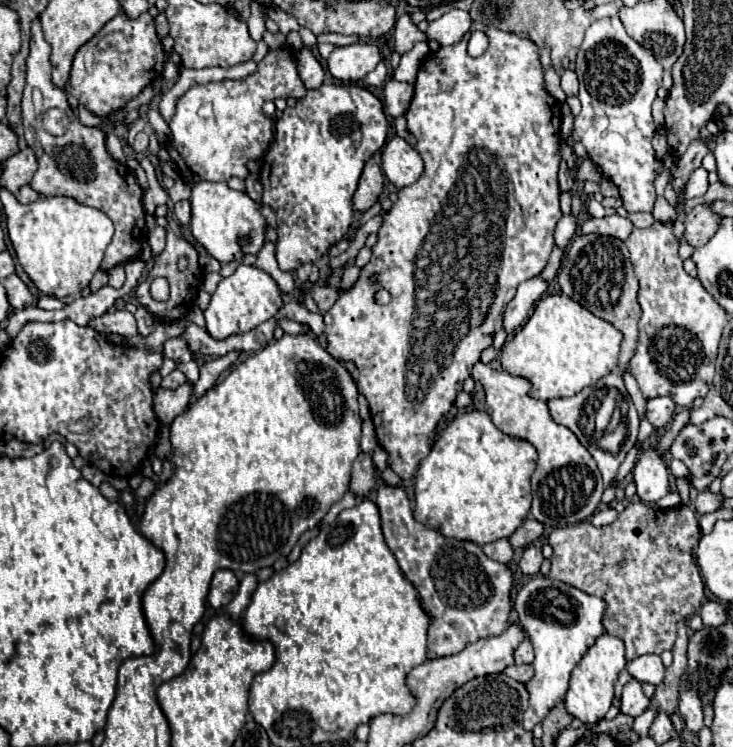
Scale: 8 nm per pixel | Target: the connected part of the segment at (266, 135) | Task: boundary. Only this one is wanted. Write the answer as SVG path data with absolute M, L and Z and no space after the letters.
M290 46L278 50L268 48L268 54L258 62L254 74L242 80L196 84L178 100L176 114L170 122L170 156L174 164L178 164L184 174L192 174L194 180L226 182L232 176L244 180L248 176L246 162L260 158L274 138L272 118L264 116L262 104L276 98L302 98L304 94L306 86L298 76L294 50Z

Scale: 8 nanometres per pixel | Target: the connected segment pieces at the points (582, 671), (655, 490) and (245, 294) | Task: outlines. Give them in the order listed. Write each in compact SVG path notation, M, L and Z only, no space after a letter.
M602 634L596 640L596 644L584 654L584 658L578 662L578 666L572 670L570 688L568 688L566 698L564 698L564 706L566 706L568 714L582 720L584 724L600 722L604 718L604 714L608 712L608 708L612 706L614 682L618 680L618 674L624 666L626 666L626 660L624 660L622 640L618 640L610 634Z
M656 446L644 448L634 466L634 482L638 486L638 498L654 506L660 498L670 492L670 472L666 460L660 456Z
M240 264L232 276L222 278L218 282L218 288L212 294L210 306L204 312L206 330L210 336L224 340L232 334L242 334L246 330L256 328L264 320L272 318L280 306L282 306L282 292L274 282L274 278L256 266Z

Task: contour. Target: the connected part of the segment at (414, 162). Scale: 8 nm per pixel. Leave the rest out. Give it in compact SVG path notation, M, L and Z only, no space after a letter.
M392 136L382 148L382 170L396 188L404 188L422 176L424 164L420 154L406 140Z

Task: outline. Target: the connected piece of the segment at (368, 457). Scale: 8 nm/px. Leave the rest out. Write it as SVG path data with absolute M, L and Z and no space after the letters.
M360 452L360 456L354 462L354 468L352 468L350 492L364 498L374 488L374 484L376 484L376 468L372 462L372 452Z

